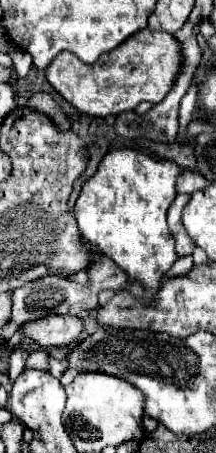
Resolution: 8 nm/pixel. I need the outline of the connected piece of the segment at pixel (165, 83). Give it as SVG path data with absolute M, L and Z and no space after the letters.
M142 29L128 37L116 49L102 53L92 65L82 63L74 53L60 53L46 69L46 79L52 87L70 101L78 111L94 117L118 115L136 109L142 101L158 103L174 87L184 65L182 45L174 35Z

